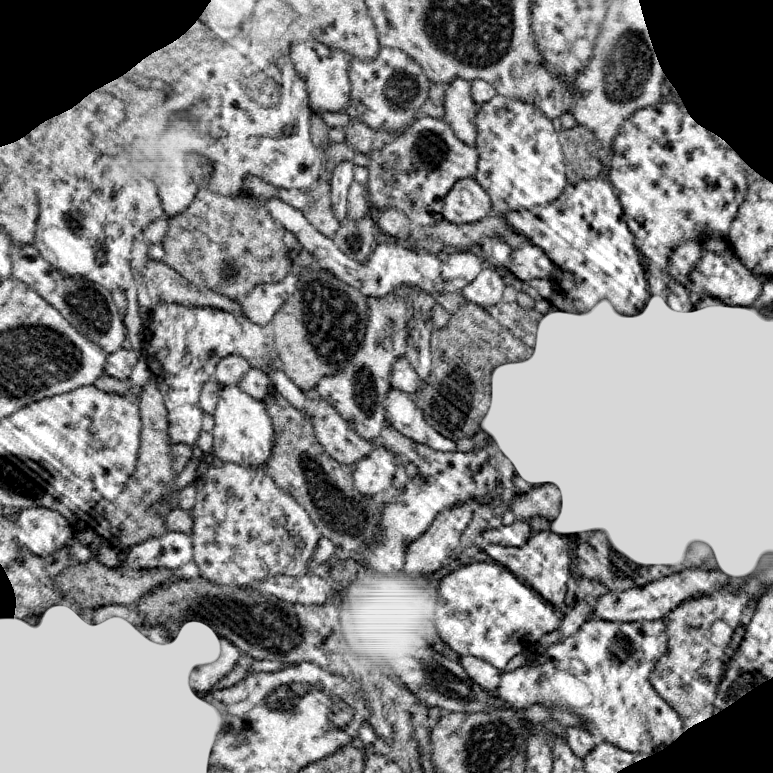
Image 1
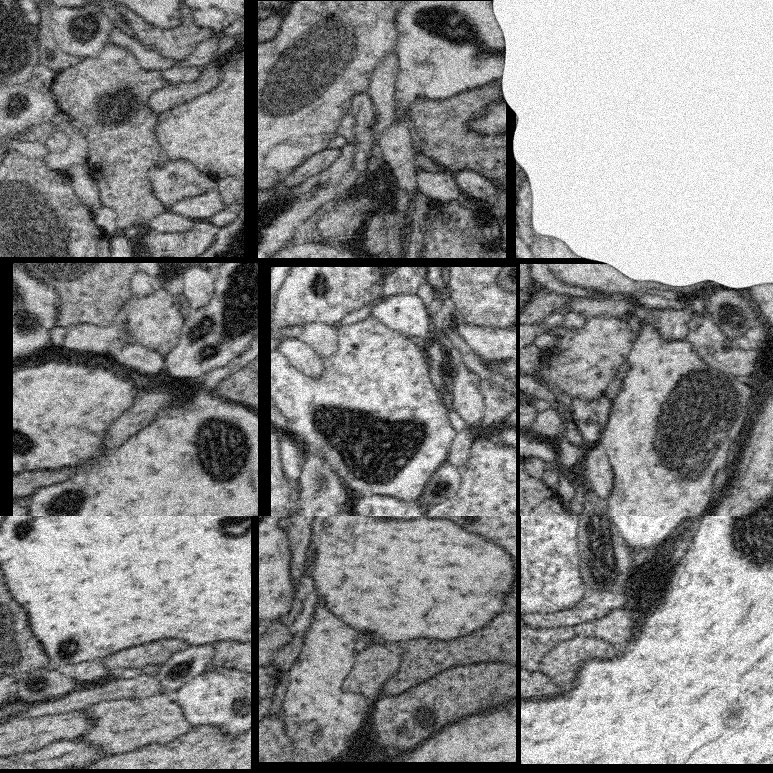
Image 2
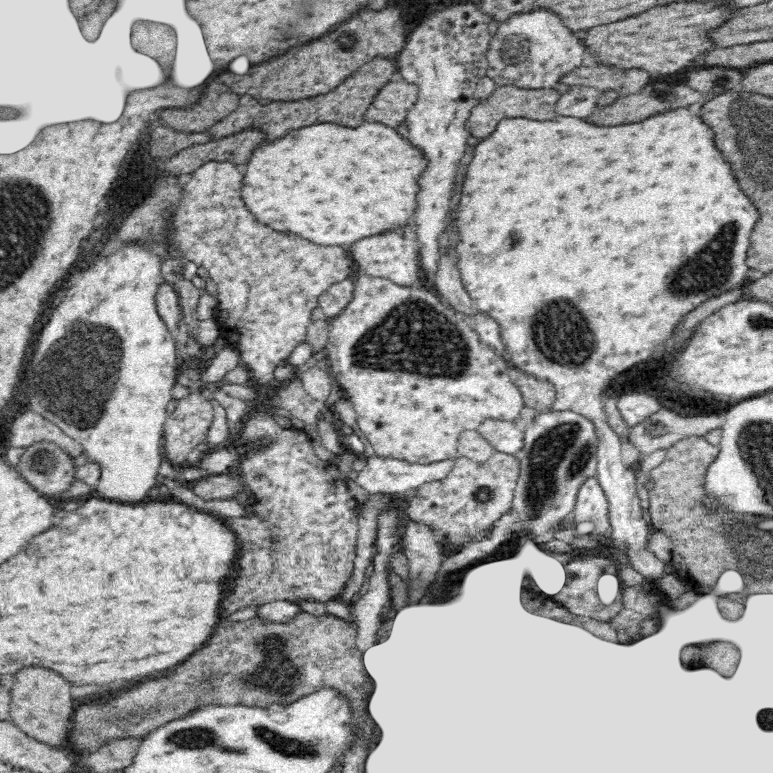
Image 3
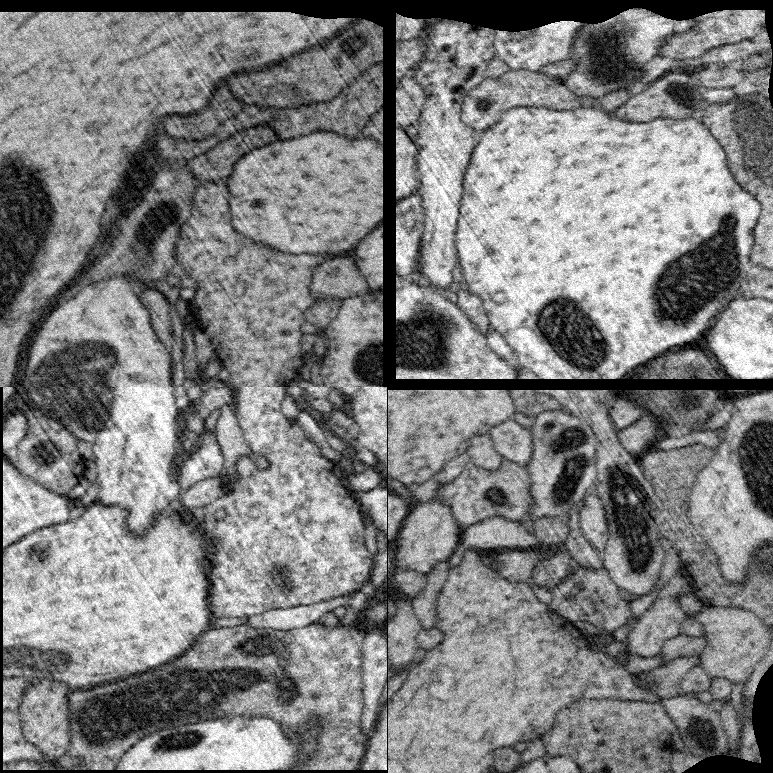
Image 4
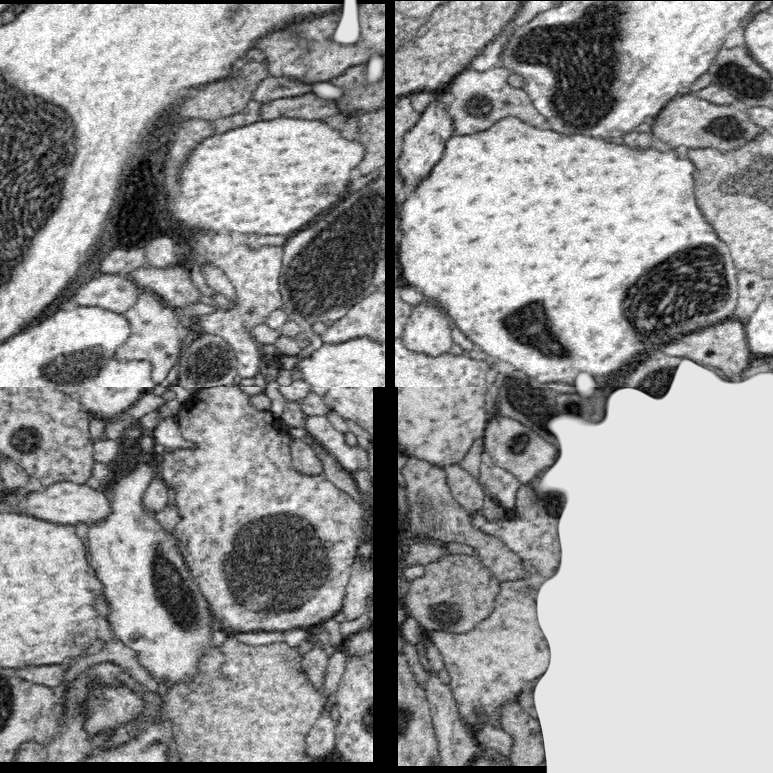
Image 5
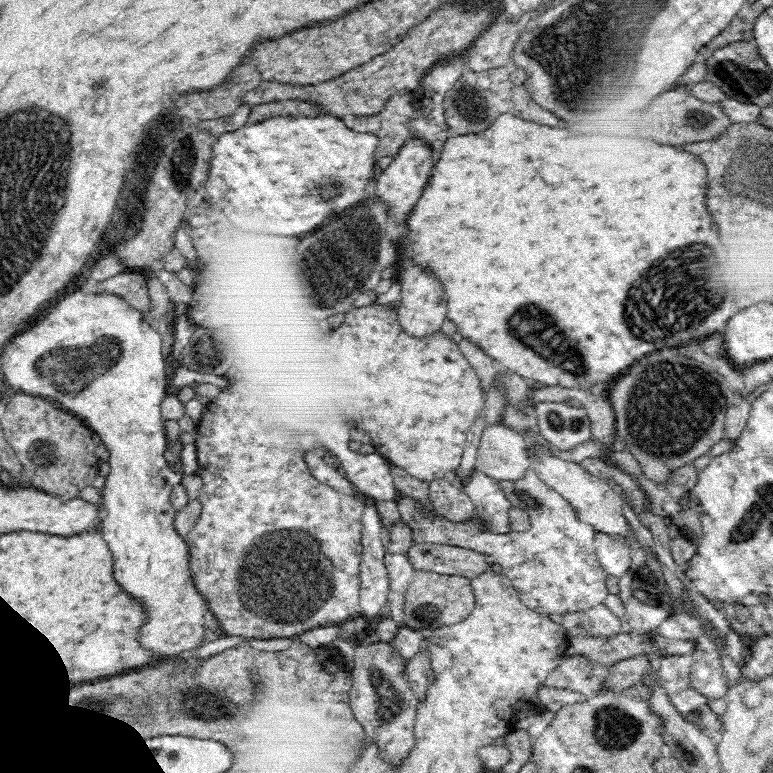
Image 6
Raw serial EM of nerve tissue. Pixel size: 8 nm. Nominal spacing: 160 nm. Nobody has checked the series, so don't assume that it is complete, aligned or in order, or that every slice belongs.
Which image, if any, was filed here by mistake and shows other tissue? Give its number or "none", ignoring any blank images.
1

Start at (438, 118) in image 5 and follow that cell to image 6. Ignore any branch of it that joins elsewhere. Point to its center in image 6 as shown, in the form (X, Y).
(400, 188)

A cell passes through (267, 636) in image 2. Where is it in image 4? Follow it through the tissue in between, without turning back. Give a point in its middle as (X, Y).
(482, 109)

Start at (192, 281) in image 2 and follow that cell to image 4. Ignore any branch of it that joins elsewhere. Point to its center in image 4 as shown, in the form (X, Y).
(595, 526)

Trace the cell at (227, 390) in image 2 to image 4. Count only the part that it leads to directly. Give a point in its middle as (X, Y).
(528, 402)

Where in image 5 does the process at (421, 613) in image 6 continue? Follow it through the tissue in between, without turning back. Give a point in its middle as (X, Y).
(458, 591)

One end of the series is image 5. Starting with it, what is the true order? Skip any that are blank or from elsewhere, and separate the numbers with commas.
5, 6, 4, 3, 2

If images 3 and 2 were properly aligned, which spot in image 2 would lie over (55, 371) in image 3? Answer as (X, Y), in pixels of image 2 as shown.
(722, 417)

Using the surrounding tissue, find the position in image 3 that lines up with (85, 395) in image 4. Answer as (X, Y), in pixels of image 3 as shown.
(82, 399)

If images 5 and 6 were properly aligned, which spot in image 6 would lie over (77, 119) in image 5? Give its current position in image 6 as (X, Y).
(79, 115)

